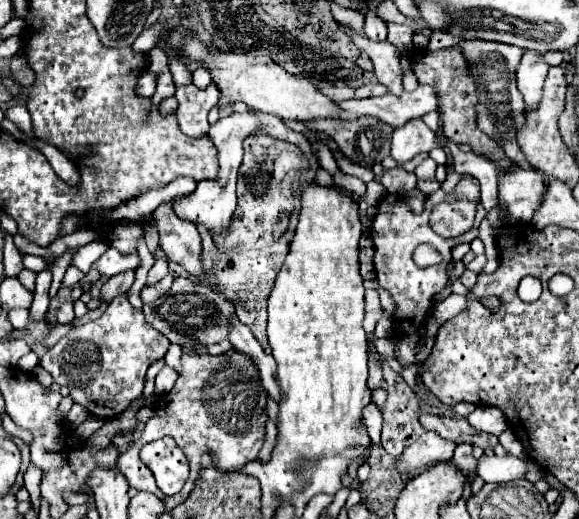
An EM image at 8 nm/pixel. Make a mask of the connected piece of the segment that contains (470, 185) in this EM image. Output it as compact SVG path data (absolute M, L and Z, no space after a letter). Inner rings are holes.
M466 177L462 179L454 193L444 193L444 191L436 191L432 195L428 195L426 199L426 209L428 213L424 211L422 215L412 215L410 209L406 207L404 199L400 195L386 195L380 205L378 205L378 213L372 221L372 227L370 227L370 237L372 237L372 243L374 243L374 271L376 271L376 279L380 283L380 287L388 289L392 299L396 301L396 315L394 315L394 327L390 337L395 344L395 353L398 355L398 361L400 365L416 364L415 349L418 341L422 338L420 331L424 326L424 317L428 313L428 309L432 307L432 301L434 297L448 287L448 263L452 261L452 255L450 255L450 249L458 243L470 243L476 235L478 235L478 225L480 221L484 219L486 215L486 209L482 207L480 203L480 187L478 187L478 181L472 179L472 177ZM454 199L468 199L468 201L478 201L476 205L476 219L474 219L474 225L470 231L466 231L462 237L456 237L456 239L444 239L440 235L436 235L428 223L428 215L432 213L432 207L436 203L442 203L442 201L454 201ZM418 245L432 245L440 255L442 255L442 263L438 265L432 265L432 267L418 267L412 259L412 253Z

